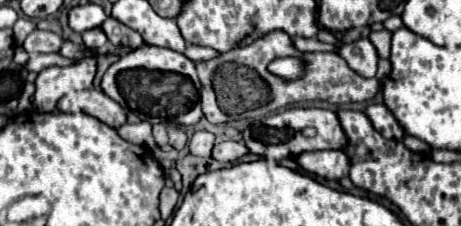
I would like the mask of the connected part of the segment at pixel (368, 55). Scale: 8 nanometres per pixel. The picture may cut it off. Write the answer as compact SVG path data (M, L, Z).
M359 39L353 43L339 45L339 55L349 63L353 71L363 77L375 77L379 53L369 39Z

